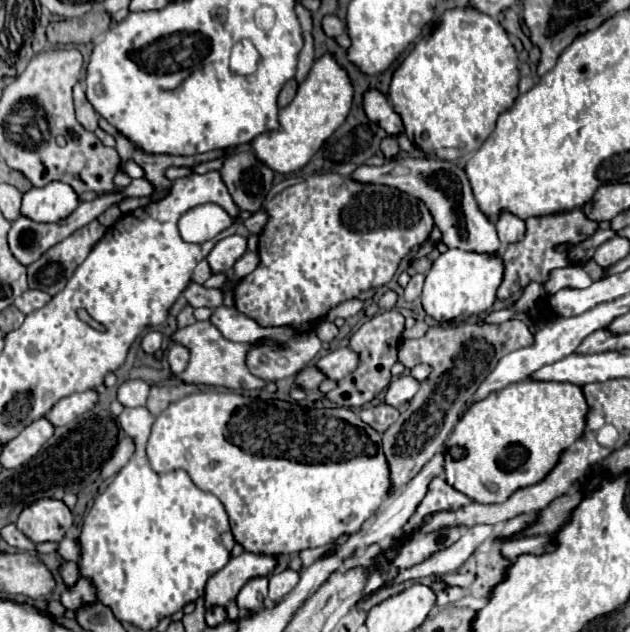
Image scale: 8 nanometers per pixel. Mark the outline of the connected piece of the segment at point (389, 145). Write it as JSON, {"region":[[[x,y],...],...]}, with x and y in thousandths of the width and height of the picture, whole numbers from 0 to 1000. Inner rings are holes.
{"region":[[[614,215],[614,218],[605,225],[605,237],[608,237],[611,250],[624,250],[624,247],[630,247],[630,241],[633,241],[633,228],[630,228],[630,222],[627,222],[624,215]]]}

